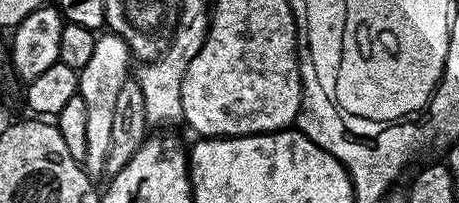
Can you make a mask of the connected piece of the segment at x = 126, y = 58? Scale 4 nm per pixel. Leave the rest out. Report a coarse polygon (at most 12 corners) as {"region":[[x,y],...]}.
{"region":[[103,32],[79,71],[87,154],[103,174],[117,95],[129,81],[131,49]]}

